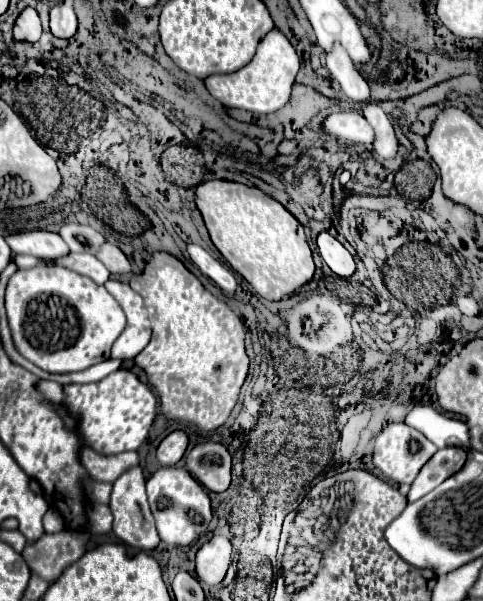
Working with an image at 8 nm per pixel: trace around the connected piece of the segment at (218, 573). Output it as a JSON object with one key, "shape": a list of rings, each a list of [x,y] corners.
{"shape":[[[213,535],[197,551],[197,577],[205,585],[219,585],[231,563],[231,541],[221,535]]]}

